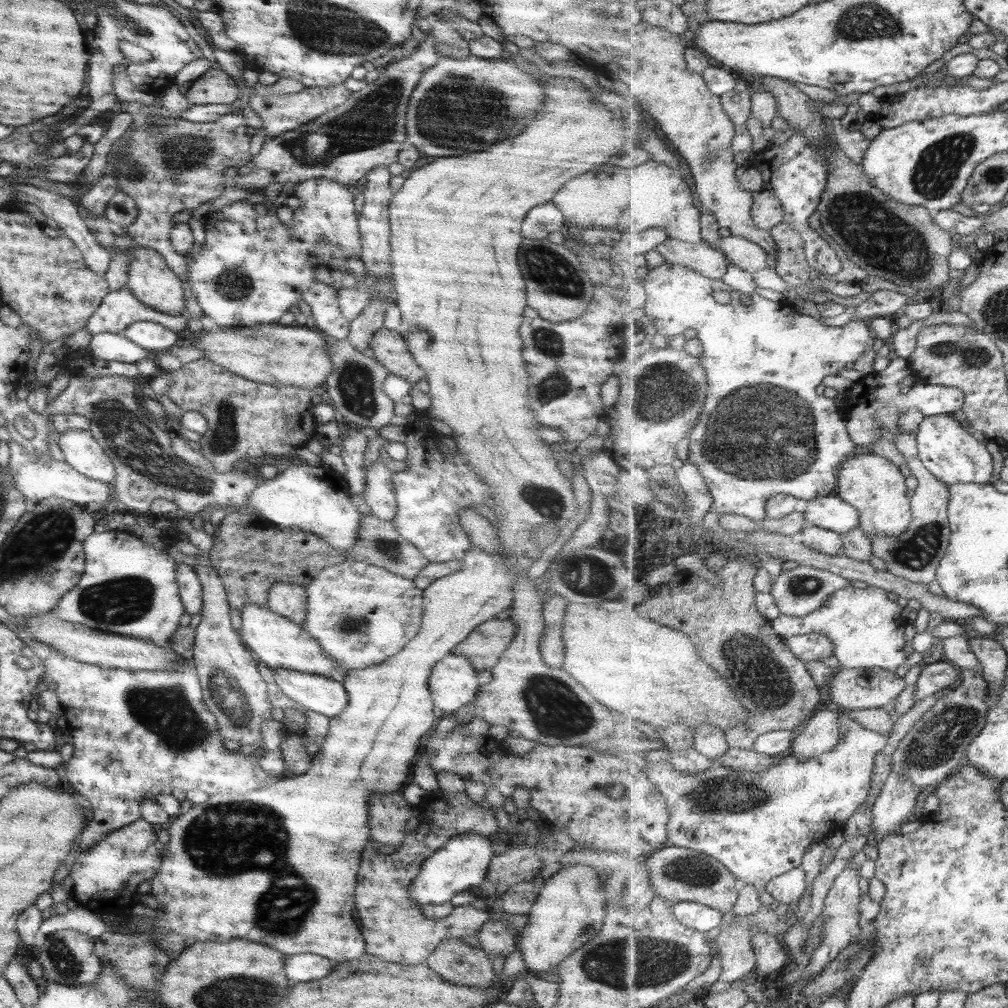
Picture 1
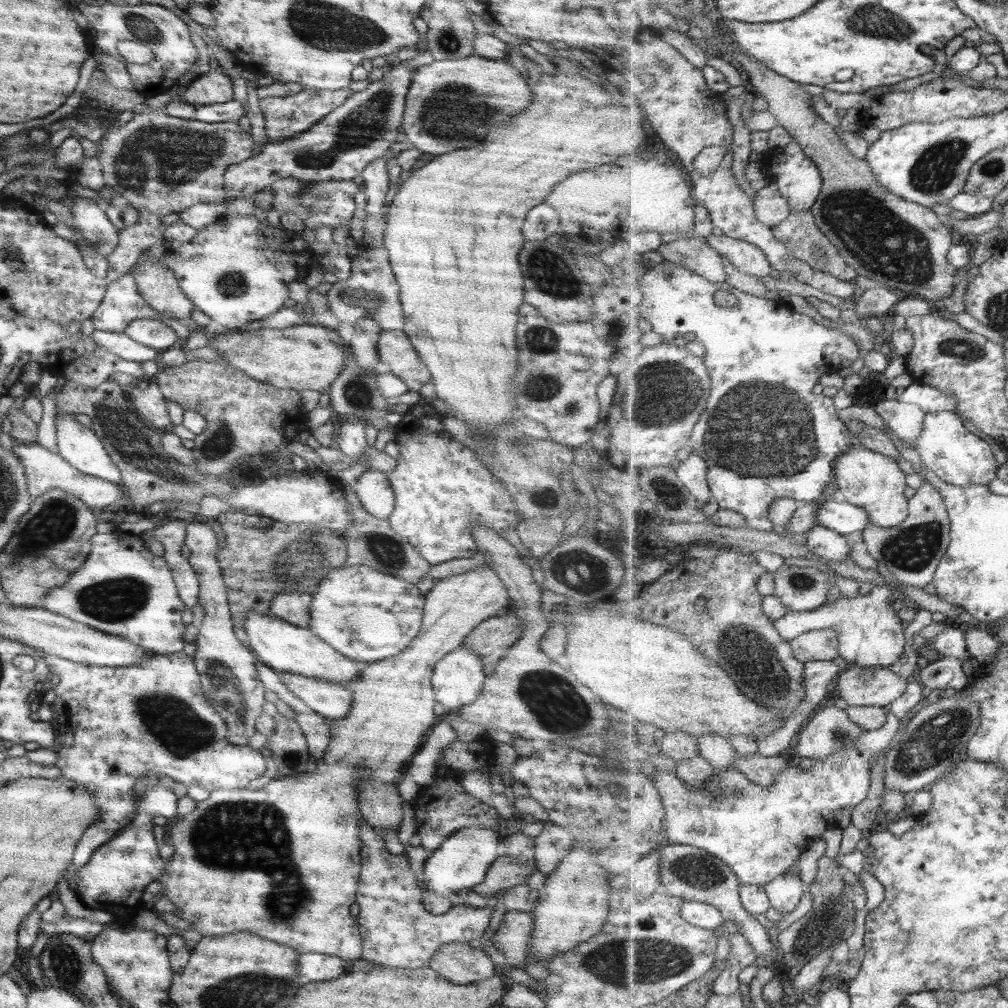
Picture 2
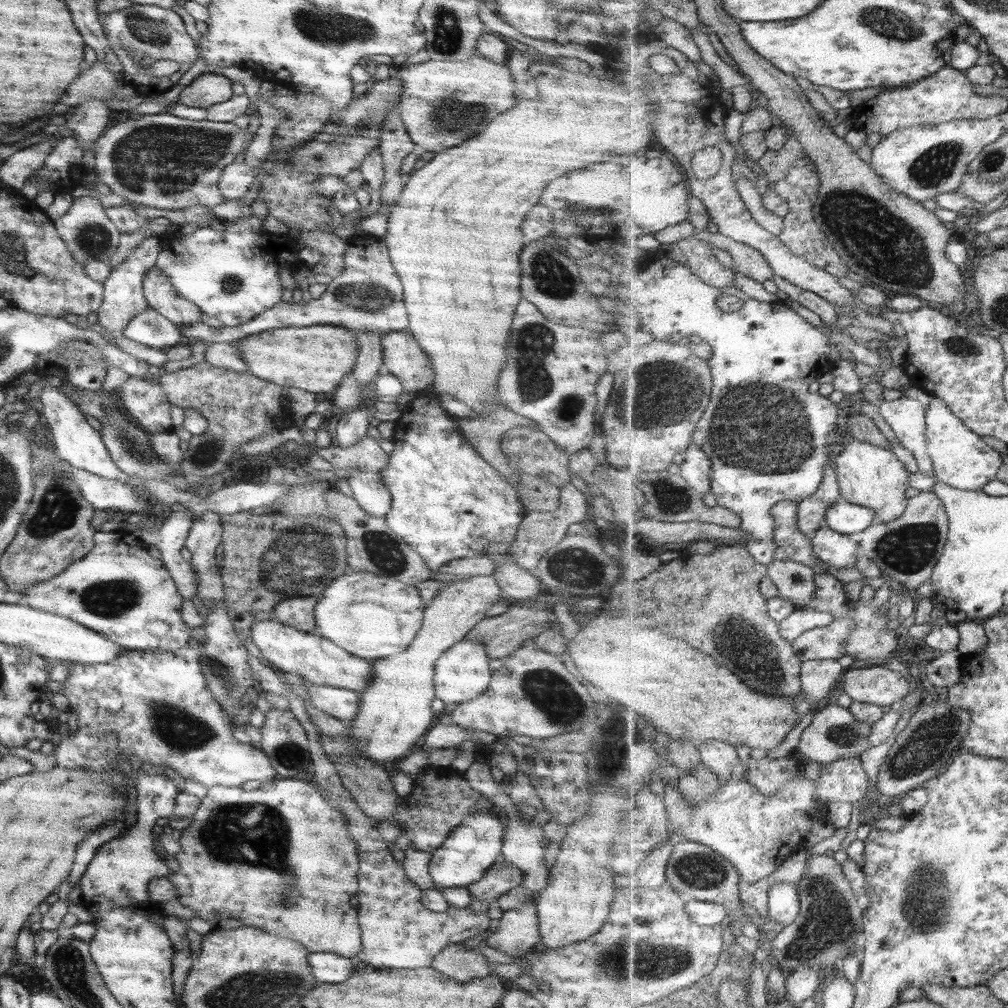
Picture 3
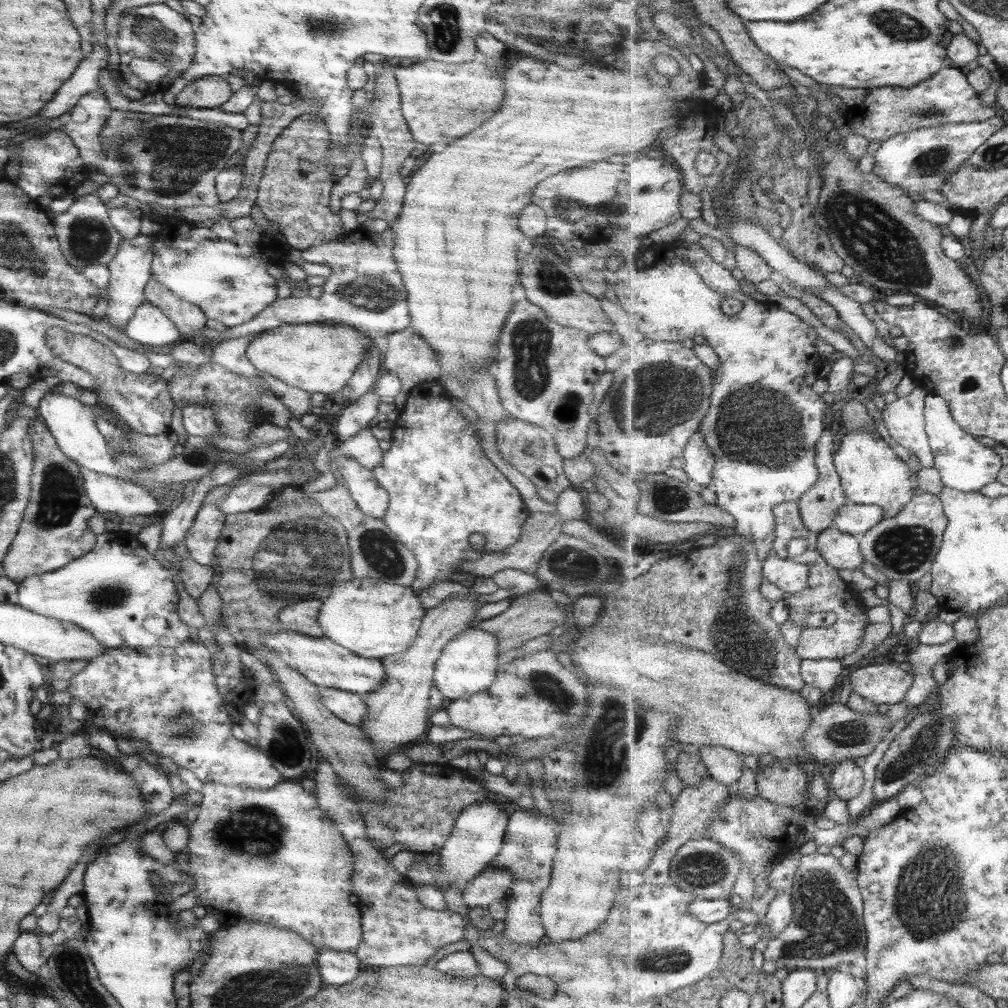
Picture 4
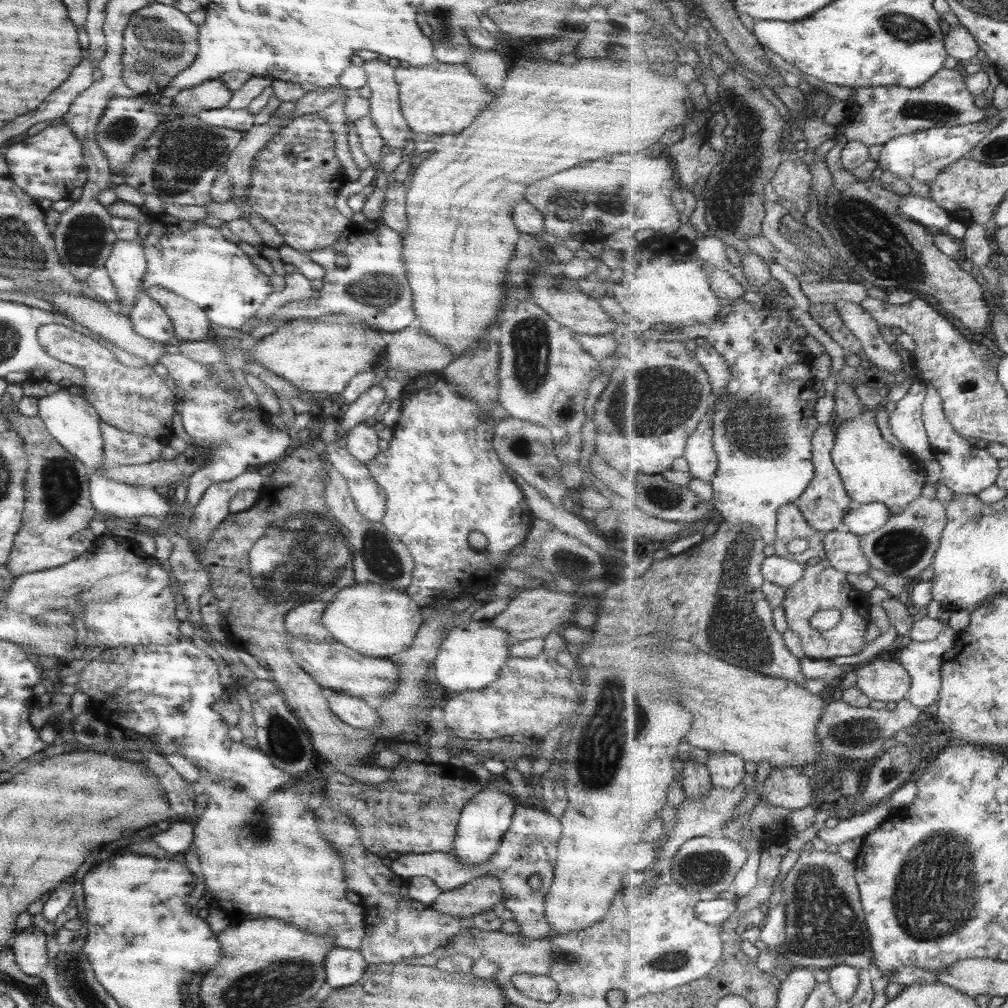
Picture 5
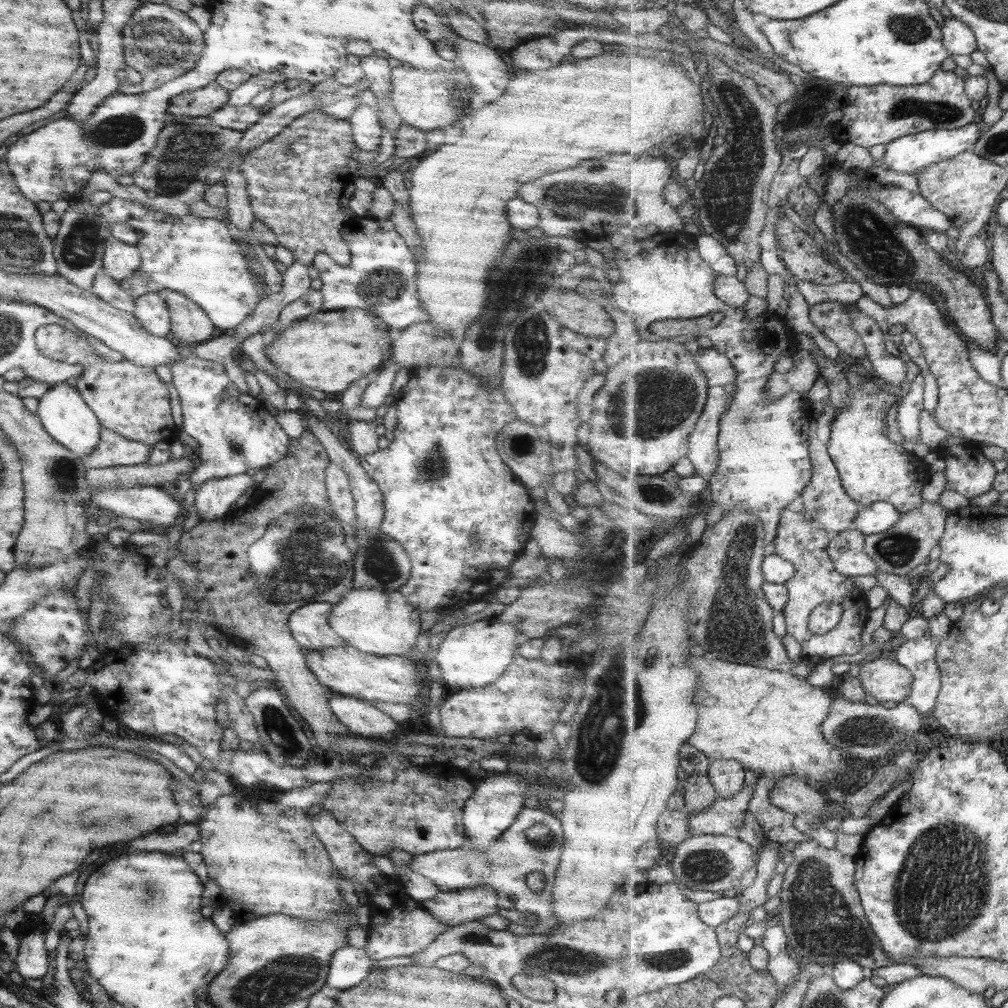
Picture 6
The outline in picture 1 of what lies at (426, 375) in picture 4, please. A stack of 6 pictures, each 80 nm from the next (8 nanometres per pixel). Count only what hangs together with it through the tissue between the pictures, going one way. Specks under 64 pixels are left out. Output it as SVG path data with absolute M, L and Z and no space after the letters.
M381 328L369 342L370 356L388 372L407 381L415 388L415 382L425 378L423 370L415 364L401 336L394 331Z

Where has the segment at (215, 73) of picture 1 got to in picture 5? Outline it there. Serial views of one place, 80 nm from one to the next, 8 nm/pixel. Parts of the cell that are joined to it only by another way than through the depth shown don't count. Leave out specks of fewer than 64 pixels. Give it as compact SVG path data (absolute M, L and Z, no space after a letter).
M206 80L197 86L180 90L172 97L172 106L176 115L190 116L201 111L225 107L231 96L221 80Z

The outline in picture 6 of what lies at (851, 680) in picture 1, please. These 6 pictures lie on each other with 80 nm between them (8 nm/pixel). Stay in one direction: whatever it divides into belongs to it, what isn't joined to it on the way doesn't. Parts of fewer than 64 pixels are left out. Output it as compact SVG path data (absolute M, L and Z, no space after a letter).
M878 655L870 657L863 662L858 677L866 692L880 704L886 705L908 702L915 681L914 674L910 672L910 669L899 664L896 658L890 660L889 658L881 658Z

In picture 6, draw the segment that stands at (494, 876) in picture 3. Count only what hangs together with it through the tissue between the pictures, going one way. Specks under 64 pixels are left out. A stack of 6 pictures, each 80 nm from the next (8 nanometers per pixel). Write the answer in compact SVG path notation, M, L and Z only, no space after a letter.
M474 886L458 891L437 891L435 896L422 900L422 907L445 926L477 921L489 914L496 914L496 896L486 886Z

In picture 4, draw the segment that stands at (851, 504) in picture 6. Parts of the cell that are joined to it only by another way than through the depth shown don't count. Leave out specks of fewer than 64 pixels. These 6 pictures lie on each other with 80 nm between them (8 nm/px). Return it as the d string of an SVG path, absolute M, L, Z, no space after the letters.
M830 427L826 431L823 431L822 438L819 439L817 446L817 465L819 473L821 474L821 479L798 501L800 512L802 513L807 528L810 528L813 532L818 534L825 530L835 528L836 522L834 520L836 519L840 507L849 503L839 472L834 463L834 452L836 452L835 436L837 431L838 429L835 427Z

